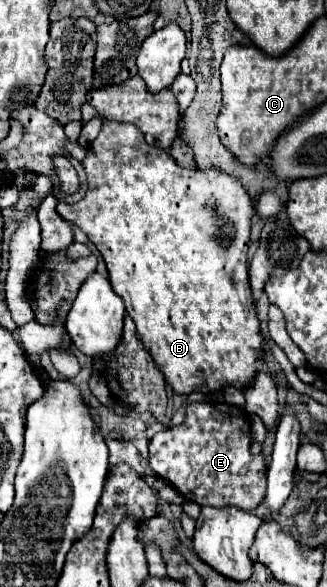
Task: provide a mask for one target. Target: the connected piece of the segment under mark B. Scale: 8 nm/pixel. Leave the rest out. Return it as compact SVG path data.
M104 122L102 124L102 130L100 130L98 138L92 142L90 152L84 158L82 166L84 166L86 176L88 176L86 198L76 202L76 204L60 202L56 206L56 210L64 220L82 228L88 234L90 242L100 250L100 254L106 262L106 268L108 268L108 278L112 282L112 288L124 300L128 316L134 318L134 322L136 322L138 338L140 338L142 346L150 352L150 356L154 358L158 370L164 374L166 384L176 394L222 392L226 386L246 390L252 384L254 376L258 374L256 362L262 358L264 338L260 334L260 322L258 322L258 316L254 310L254 300L252 300L250 282L248 282L248 242L250 242L250 218L254 214L254 208L252 208L250 196L246 194L242 184L236 178L222 174L220 170L186 170L186 168L178 166L172 160L172 156L166 154L166 150L156 148L156 146L148 146L142 132L136 126L122 124L122 122Z

